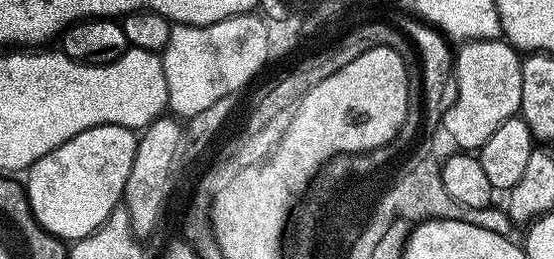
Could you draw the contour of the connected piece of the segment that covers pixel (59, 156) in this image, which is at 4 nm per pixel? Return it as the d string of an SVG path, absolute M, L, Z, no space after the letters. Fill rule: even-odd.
M98 125L89 131L81 131L81 135L73 135L73 139L61 143L61 147L49 151L49 155L31 164L25 173L25 184L33 215L39 220L41 227L68 243L87 237L97 227L101 227L101 223L105 223L115 206L122 202L123 188L129 179L129 167L133 167L136 140L136 134L132 130L120 125Z

